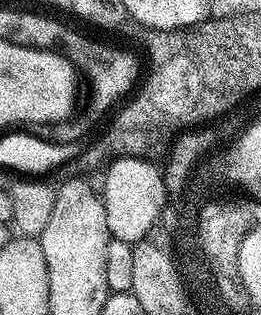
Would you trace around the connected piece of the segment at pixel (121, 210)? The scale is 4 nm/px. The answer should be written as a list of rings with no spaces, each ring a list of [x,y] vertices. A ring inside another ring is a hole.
[[[116,157],[107,164],[104,173],[102,198],[106,209],[106,225],[109,236],[118,241],[136,245],[148,234],[145,227],[148,227],[148,223],[152,222],[152,217],[159,210],[160,183],[164,179],[161,168],[155,162],[146,159]]]

